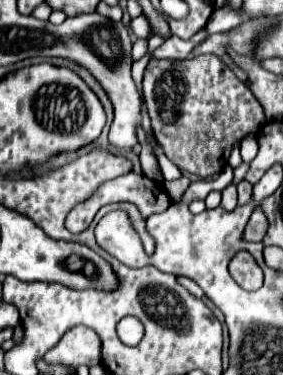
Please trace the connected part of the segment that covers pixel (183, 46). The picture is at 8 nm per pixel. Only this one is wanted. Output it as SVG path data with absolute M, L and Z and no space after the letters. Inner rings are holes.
M197 33L189 41L183 41L179 37L169 37L169 41L165 41L161 47L157 47L153 51L153 57L157 57L157 59L185 59L191 53L191 49L199 41L203 41L203 37L205 37L203 33Z

